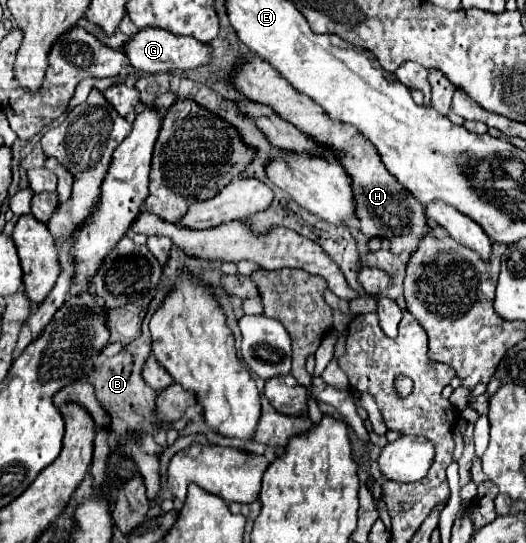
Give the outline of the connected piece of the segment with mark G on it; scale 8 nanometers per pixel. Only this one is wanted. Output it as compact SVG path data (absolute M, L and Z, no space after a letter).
M157 27L141 29L135 37L131 37L123 45L121 51L127 55L129 65L143 73L163 73L163 71L171 71L171 69L195 69L195 67L205 65L211 57L211 47L207 43L193 41L193 37L177 37L177 35L173 35L165 29L157 29Z

